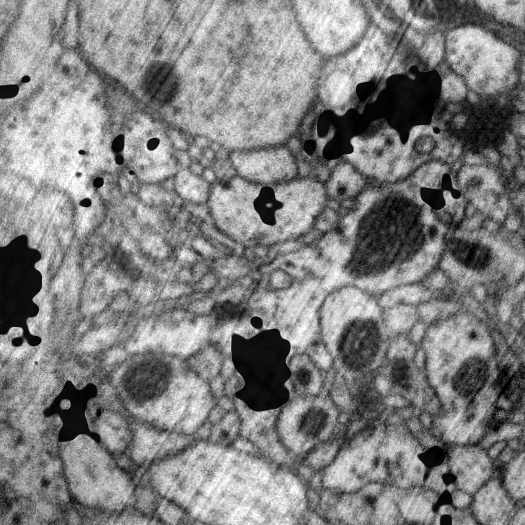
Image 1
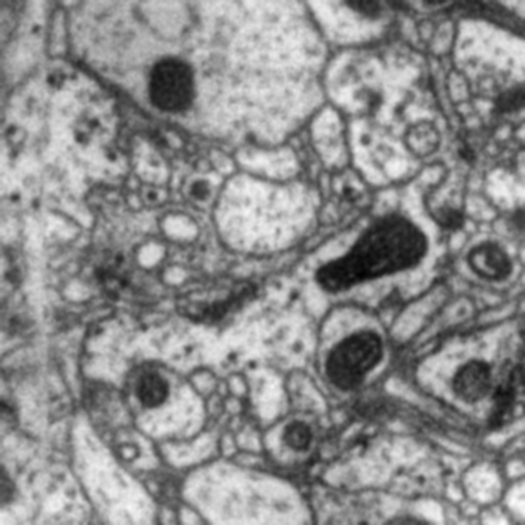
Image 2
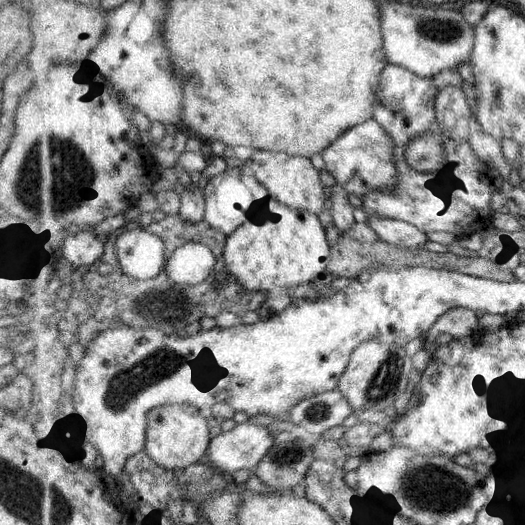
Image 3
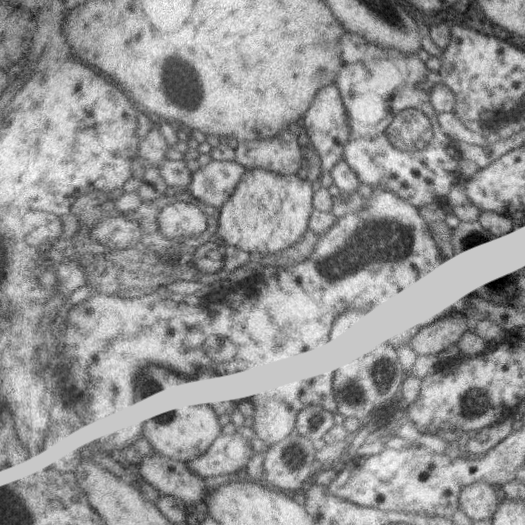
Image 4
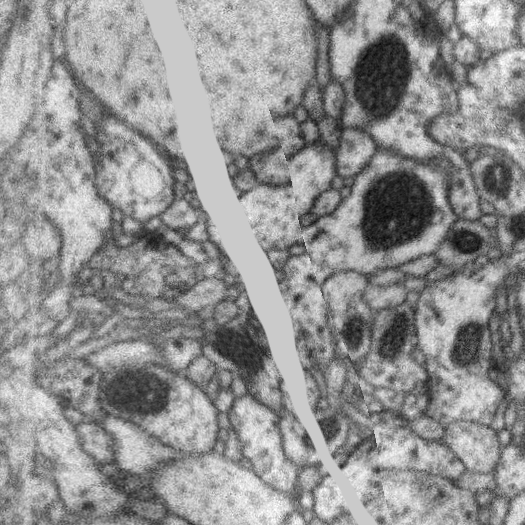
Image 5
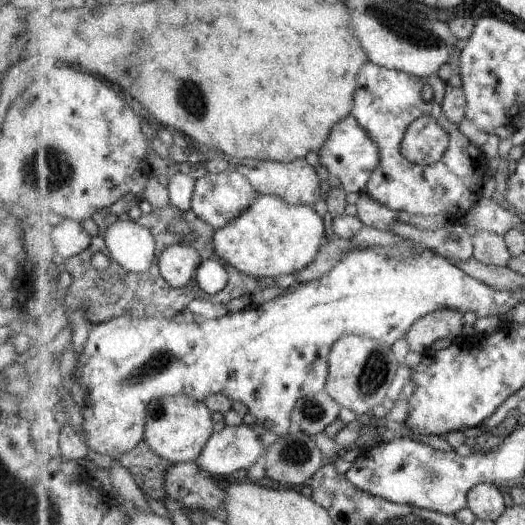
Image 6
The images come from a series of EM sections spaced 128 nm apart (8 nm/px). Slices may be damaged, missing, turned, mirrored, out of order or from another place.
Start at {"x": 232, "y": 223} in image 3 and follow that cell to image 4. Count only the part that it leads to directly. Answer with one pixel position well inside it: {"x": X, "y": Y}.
{"x": 215, "y": 183}

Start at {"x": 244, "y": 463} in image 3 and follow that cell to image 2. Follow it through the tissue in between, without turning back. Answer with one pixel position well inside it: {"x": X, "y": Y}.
{"x": 182, "y": 455}

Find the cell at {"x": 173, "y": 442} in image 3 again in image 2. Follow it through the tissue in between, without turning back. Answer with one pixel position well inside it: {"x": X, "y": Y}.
{"x": 166, "y": 407}

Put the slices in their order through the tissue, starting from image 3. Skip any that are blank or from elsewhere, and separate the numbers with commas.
3, 6, 4, 2, 1, 5

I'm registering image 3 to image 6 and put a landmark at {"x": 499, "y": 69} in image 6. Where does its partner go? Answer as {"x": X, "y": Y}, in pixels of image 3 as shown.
{"x": 495, "y": 56}

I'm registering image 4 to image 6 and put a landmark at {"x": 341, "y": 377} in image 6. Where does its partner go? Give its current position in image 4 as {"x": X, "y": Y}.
{"x": 348, "y": 391}

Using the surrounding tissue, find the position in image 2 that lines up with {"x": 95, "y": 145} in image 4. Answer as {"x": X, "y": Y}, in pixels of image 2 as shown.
{"x": 101, "y": 147}

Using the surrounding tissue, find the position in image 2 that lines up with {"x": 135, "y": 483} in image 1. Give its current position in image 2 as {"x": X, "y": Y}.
{"x": 141, "y": 486}

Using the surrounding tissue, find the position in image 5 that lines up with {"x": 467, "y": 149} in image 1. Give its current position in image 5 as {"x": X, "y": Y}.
{"x": 486, "y": 133}

